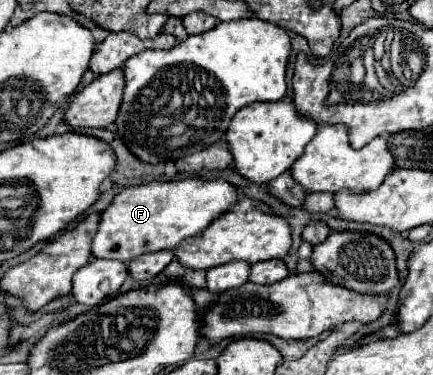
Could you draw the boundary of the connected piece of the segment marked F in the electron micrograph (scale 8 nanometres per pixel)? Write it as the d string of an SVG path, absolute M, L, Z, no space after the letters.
M197 175L127 187L101 213L99 229L93 237L93 257L129 263L145 253L175 249L183 239L201 233L219 215L225 215L239 197L241 193L233 183L225 179L203 179Z

